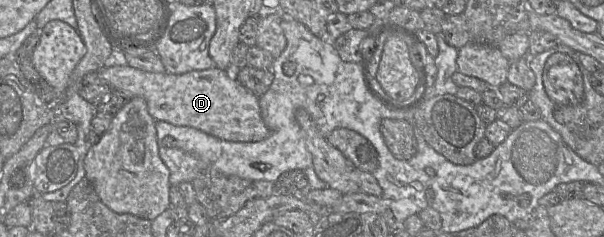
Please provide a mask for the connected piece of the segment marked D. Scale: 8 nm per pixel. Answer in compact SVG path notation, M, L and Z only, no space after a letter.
M113 60L111 65L98 73L113 90L121 92L128 99L143 98L155 121L196 128L233 142L256 142L267 138L270 133L261 116L259 97L243 87L231 70L212 67L184 74L152 73L117 64Z

